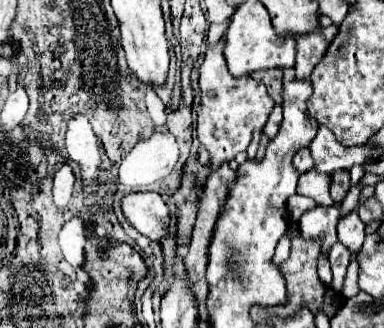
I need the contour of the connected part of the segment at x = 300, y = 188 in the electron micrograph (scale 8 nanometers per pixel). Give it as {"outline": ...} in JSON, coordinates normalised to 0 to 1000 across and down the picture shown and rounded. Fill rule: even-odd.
{"outline":[[[805,518],[784,530],[773,561],[773,591],[815,604],[831,628],[867,628],[867,604],[857,598],[862,530],[831,530],[826,518]]]}

